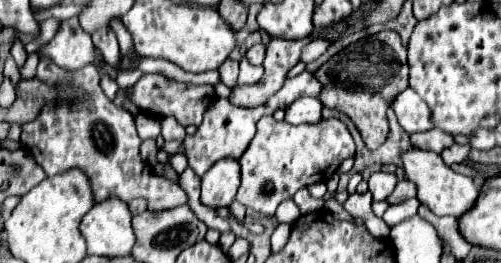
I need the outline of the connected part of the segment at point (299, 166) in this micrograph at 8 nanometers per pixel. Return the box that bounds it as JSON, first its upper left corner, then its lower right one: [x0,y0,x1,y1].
[236,116,354,216]

